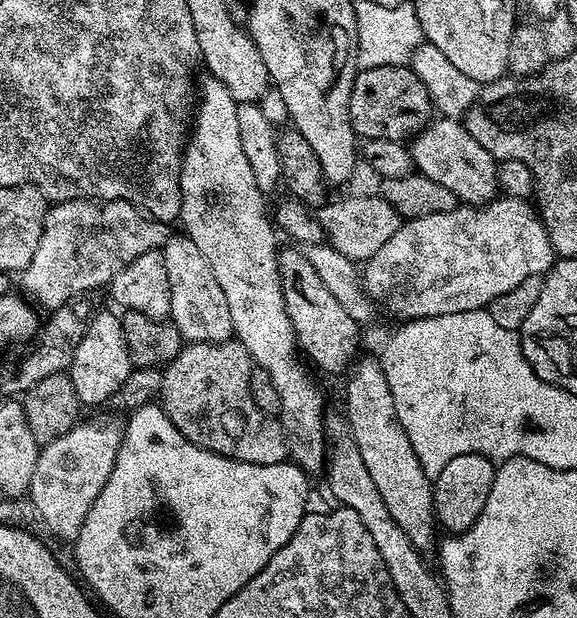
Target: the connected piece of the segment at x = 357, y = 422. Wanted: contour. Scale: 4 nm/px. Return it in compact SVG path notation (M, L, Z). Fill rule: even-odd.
M375 355L362 356L347 373L346 427L362 454L362 462L366 462L366 470L370 470L370 478L374 478L374 486L378 486L378 494L382 494L382 502L386 502L386 510L390 510L390 518L402 526L406 538L416 549L426 550L432 544L432 535L438 532L432 510L432 480L422 470L418 454L414 454L414 446L410 446L410 438L406 438L402 422L398 422L394 398L390 398L390 386L379 359Z

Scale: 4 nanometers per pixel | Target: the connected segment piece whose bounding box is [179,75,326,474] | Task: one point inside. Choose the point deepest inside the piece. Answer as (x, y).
(222, 208)

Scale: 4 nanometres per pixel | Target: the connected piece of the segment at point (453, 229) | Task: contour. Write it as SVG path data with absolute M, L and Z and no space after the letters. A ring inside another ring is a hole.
M497 198L483 206L458 206L444 214L404 220L394 238L383 243L369 260L363 261L362 285L372 303L407 322L438 314L487 309L494 298L506 294L506 290L514 290L518 282L531 276L543 277L553 263L550 238L539 211L528 200Z

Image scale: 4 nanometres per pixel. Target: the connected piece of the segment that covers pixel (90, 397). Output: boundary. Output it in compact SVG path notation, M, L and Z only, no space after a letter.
M97 311L86 323L85 333L73 352L70 367L72 385L78 394L81 405L105 404L112 399L112 395L126 382L132 372L130 354L126 350L126 338L122 334L120 316L112 312Z

